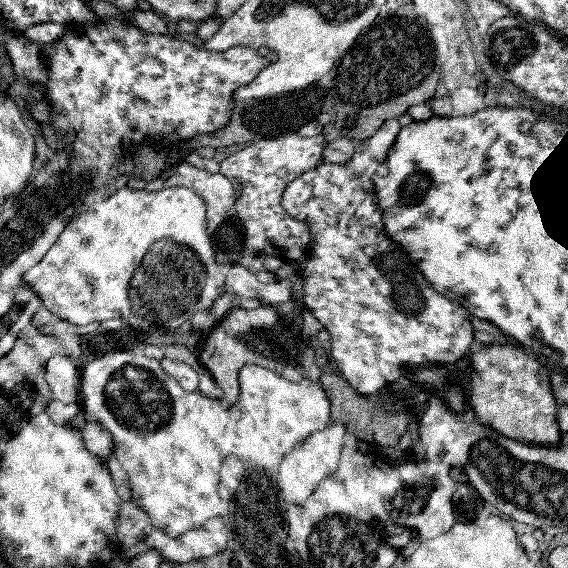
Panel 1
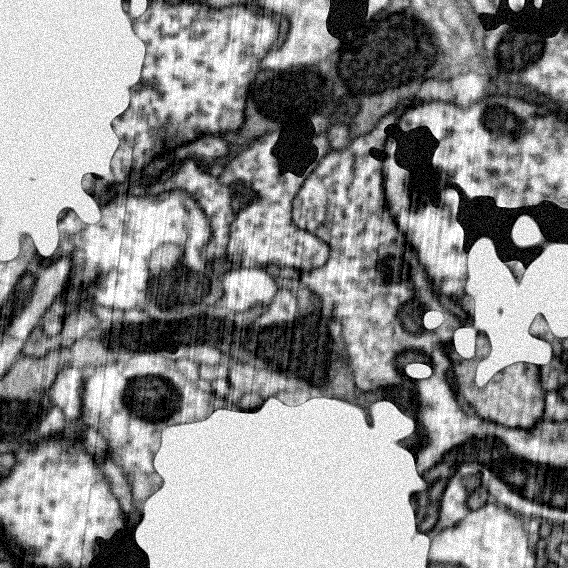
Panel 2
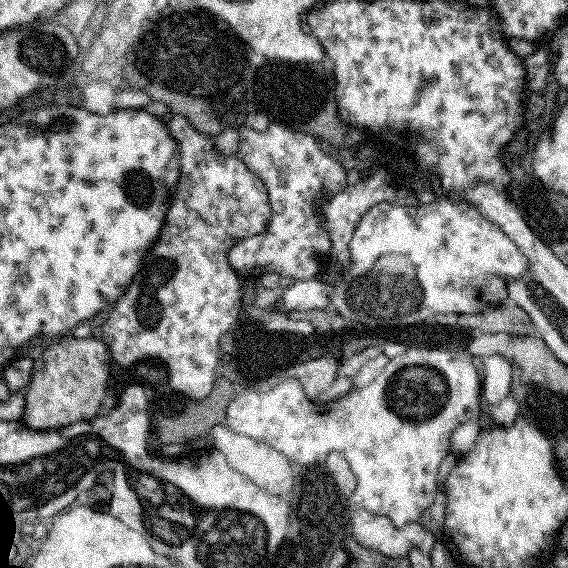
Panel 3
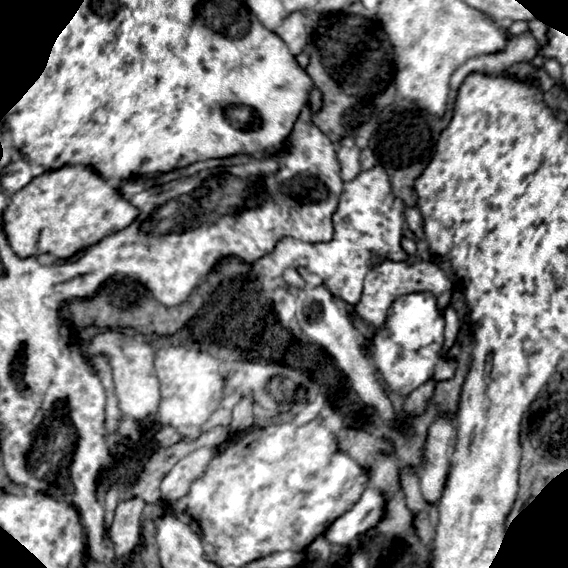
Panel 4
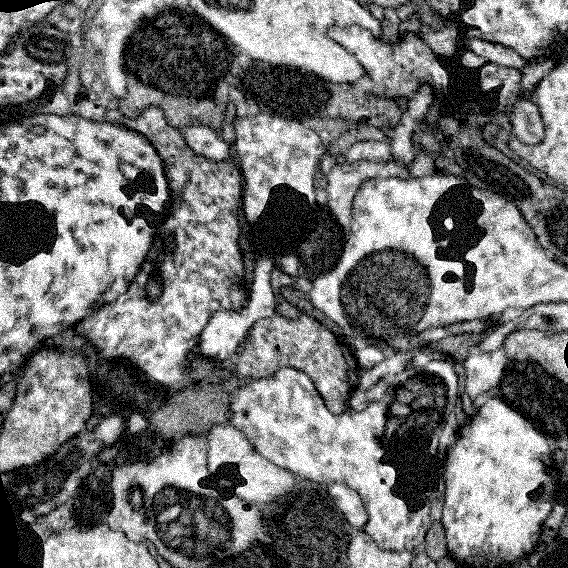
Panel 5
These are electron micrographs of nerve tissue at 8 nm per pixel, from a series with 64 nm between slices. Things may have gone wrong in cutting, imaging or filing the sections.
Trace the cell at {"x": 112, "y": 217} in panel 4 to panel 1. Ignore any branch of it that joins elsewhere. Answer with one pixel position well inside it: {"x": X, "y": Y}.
{"x": 510, "y": 390}

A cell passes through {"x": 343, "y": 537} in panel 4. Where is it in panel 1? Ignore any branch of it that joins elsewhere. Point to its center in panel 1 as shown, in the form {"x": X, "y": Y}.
{"x": 60, "y": 372}

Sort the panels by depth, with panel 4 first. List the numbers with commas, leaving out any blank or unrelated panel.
4, 2, 3, 1, 5

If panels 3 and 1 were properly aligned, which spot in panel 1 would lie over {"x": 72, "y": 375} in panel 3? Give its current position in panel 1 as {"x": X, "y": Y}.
{"x": 507, "y": 381}

